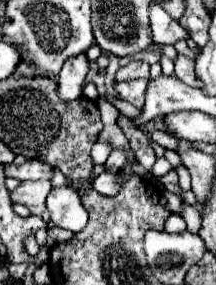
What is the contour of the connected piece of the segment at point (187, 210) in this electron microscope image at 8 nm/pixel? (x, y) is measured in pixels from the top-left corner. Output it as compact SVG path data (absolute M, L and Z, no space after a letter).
M184 205L182 217L188 223L188 231L190 233L198 233L200 231L200 209L196 205Z

